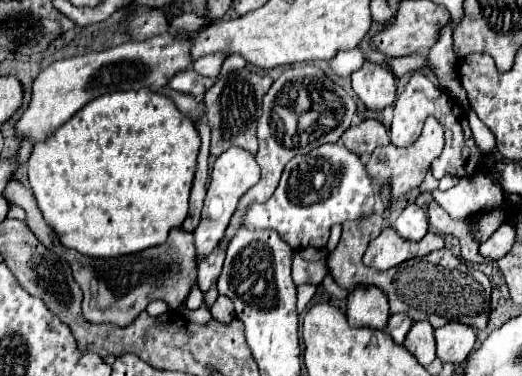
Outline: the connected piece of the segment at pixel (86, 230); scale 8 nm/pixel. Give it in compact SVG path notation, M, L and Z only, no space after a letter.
M150 89L116 91L116 93L110 93L110 95L100 95L100 97L92 99L70 121L60 125L46 141L36 143L32 155L26 163L26 169L28 169L30 187L34 191L38 207L44 213L44 219L50 223L50 227L60 237L60 243L64 247L76 249L78 253L88 255L88 257L118 257L118 255L138 253L142 249L160 245L162 241L166 241L170 229L182 225L182 221L188 215L188 195L190 195L190 187L192 187L192 179L194 179L198 149L200 149L200 137L198 137L198 131L196 131L194 123L188 121L186 115L182 115L178 111L178 107L174 105L174 101L170 101L170 97L166 97L162 93L152 93Z

